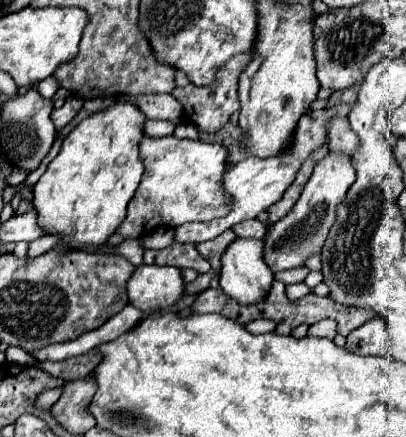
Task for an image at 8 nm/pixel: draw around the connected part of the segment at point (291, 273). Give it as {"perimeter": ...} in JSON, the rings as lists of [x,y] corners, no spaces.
{"perimeter":[[[299,267],[276,273],[275,280],[282,281],[285,285],[295,284],[303,282],[308,274],[309,269],[307,267]]]}

